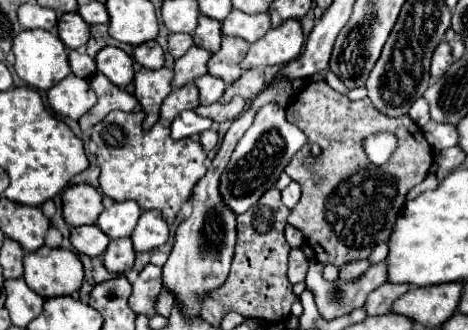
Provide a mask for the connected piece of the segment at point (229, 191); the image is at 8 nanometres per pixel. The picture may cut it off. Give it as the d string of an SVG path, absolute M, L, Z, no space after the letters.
M266 104L256 114L254 124L246 130L246 134L238 140L230 162L226 164L222 176L220 176L220 192L222 200L226 200L226 206L236 214L244 214L250 206L258 202L258 198L276 184L278 176L290 162L290 158L306 144L306 136L302 130L294 128L286 120L284 108L278 104Z

